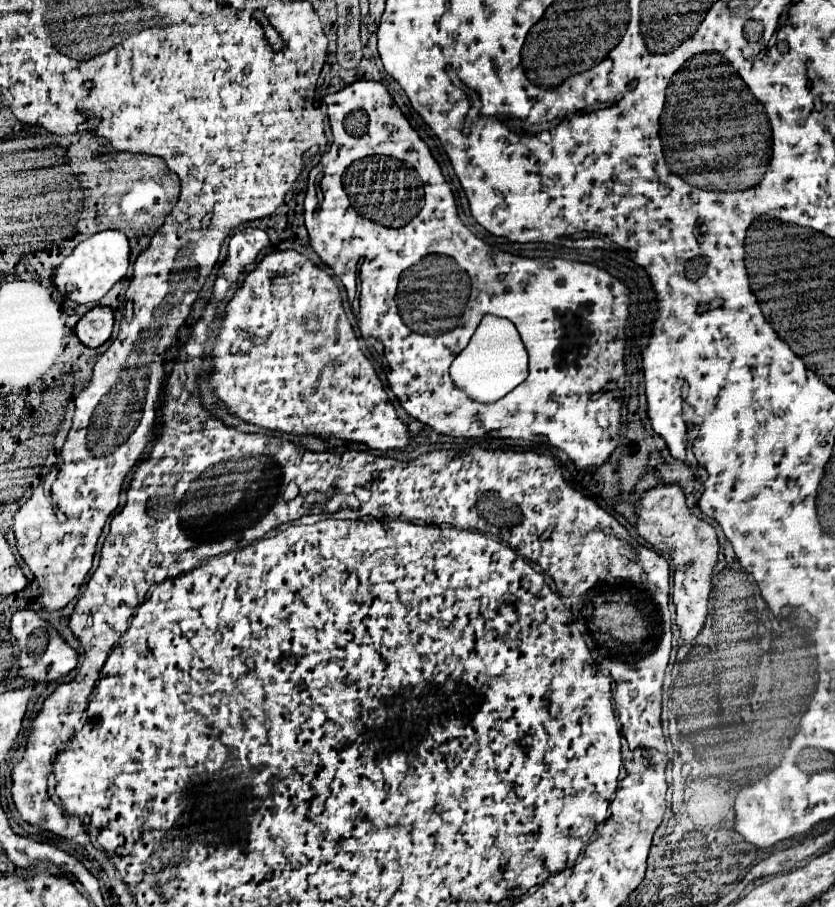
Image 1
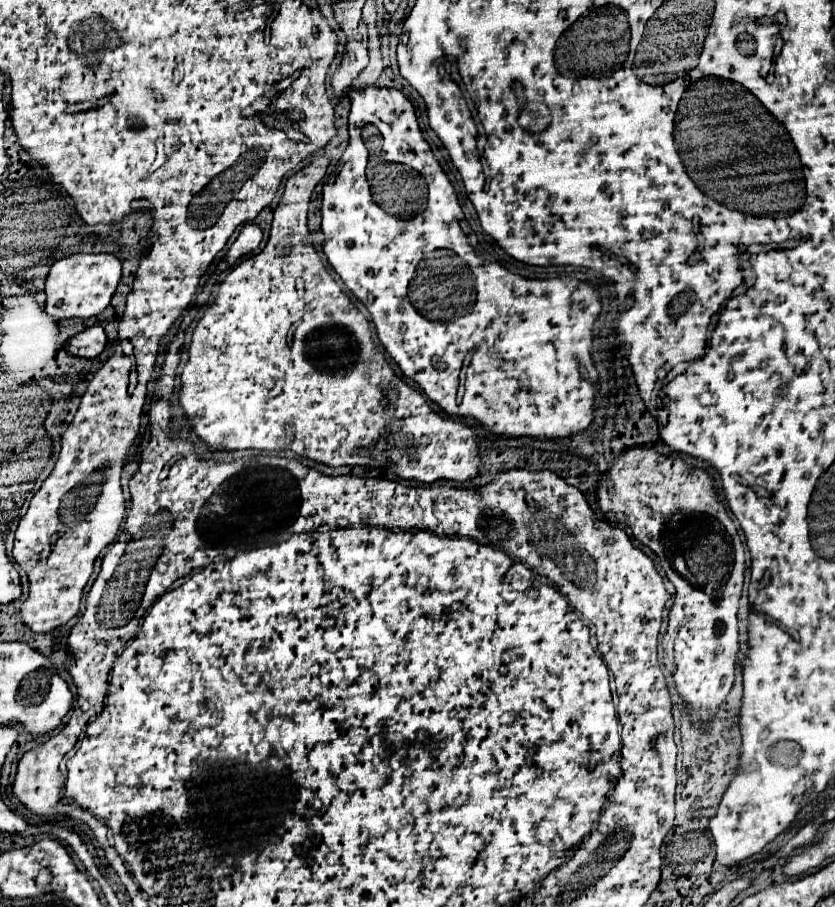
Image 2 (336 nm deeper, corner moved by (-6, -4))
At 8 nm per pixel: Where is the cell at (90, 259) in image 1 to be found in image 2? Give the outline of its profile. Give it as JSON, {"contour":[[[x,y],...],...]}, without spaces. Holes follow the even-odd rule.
{"contour":[[[90,253],[90,255],[70,255],[58,259],[46,279],[46,313],[52,317],[78,317],[88,319],[102,313],[122,277],[122,263],[112,253]]]}

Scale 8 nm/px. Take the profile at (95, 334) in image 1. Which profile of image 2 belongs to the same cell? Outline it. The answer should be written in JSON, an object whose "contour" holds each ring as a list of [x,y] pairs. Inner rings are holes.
{"contour":[[[92,325],[86,327],[82,333],[74,335],[68,343],[66,343],[66,351],[78,357],[86,357],[86,359],[94,359],[98,357],[104,347],[106,347],[106,333],[100,325]]]}

